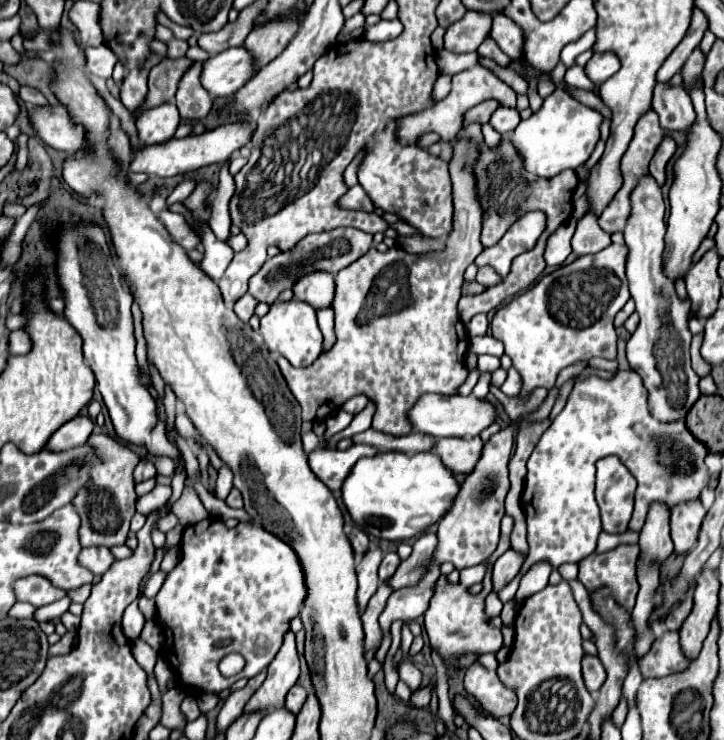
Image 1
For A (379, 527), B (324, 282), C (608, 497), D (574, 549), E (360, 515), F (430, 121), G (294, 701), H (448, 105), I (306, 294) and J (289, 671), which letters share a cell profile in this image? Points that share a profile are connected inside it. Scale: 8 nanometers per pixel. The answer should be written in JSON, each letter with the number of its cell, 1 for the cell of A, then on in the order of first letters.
{"A":1,"B":2,"C":3,"D":4,"E":1,"F":5,"G":6,"H":5,"I":2,"J":7}

